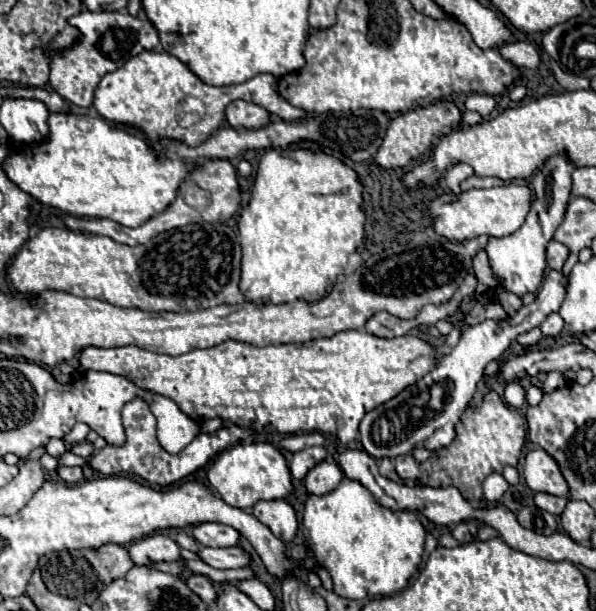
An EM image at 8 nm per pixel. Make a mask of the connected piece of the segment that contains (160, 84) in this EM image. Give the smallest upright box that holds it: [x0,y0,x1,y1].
[93,50,305,146]

